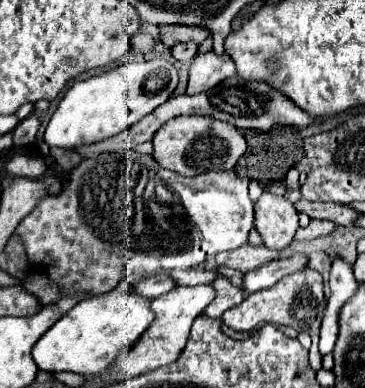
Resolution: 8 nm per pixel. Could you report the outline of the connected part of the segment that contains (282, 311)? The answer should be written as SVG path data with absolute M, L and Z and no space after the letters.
M304 269L298 273L292 273L284 279L280 279L274 287L248 293L244 301L238 307L228 309L222 315L222 321L234 329L234 331L254 331L260 329L262 325L288 325L294 327L296 331L306 331L312 337L312 347L310 347L310 365L314 371L322 369L322 355L318 351L318 329L320 321L324 315L326 307L326 297L324 297L324 287L322 287L322 275L312 269Z

